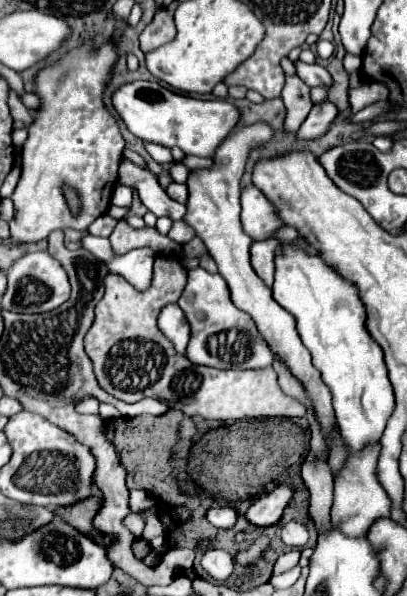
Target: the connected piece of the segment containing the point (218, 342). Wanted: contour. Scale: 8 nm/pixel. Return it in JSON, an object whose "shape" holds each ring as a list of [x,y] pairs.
{"shape":[[[203,267],[191,269],[179,307],[191,323],[191,343],[187,347],[191,363],[217,369],[259,369],[271,365],[271,349],[267,349],[253,319],[233,305],[227,283],[219,273],[207,273]]]}

